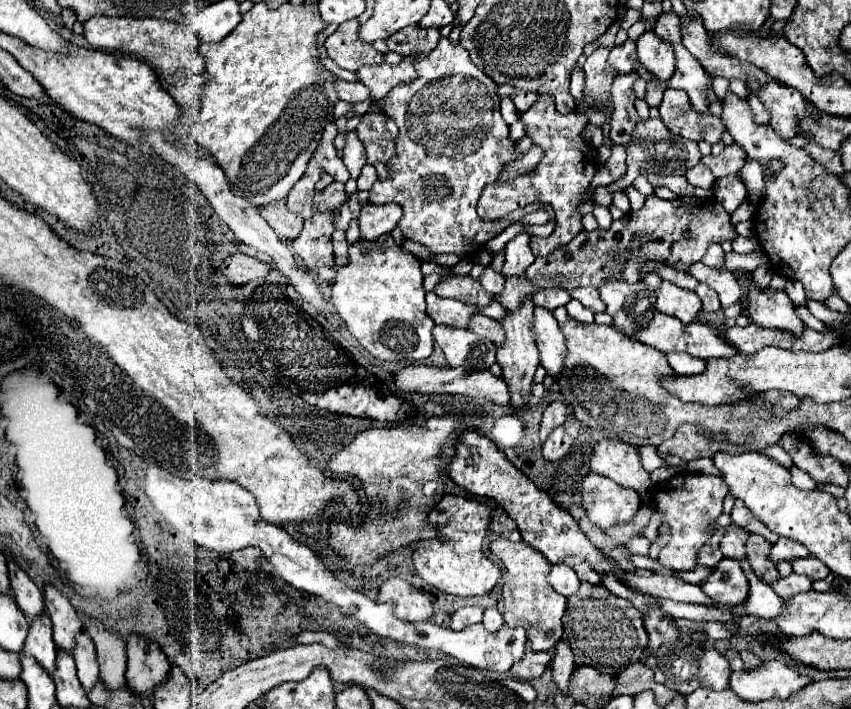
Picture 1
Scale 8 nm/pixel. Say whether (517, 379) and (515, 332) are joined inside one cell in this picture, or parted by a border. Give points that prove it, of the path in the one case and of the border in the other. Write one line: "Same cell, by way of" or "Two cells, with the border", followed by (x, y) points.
Same cell, by way of (518, 355)

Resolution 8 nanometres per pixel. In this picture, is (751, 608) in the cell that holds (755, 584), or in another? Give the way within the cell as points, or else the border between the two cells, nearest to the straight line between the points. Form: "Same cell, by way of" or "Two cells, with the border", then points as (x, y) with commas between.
Same cell, by way of (757, 596)

